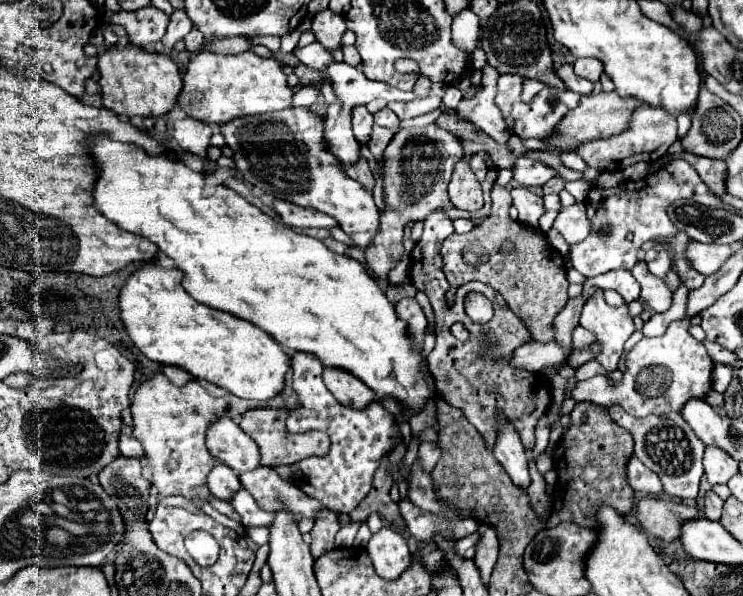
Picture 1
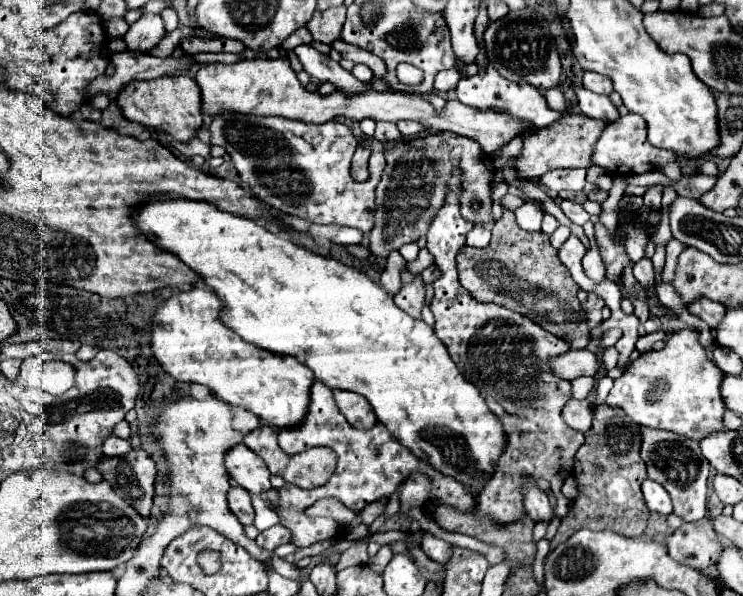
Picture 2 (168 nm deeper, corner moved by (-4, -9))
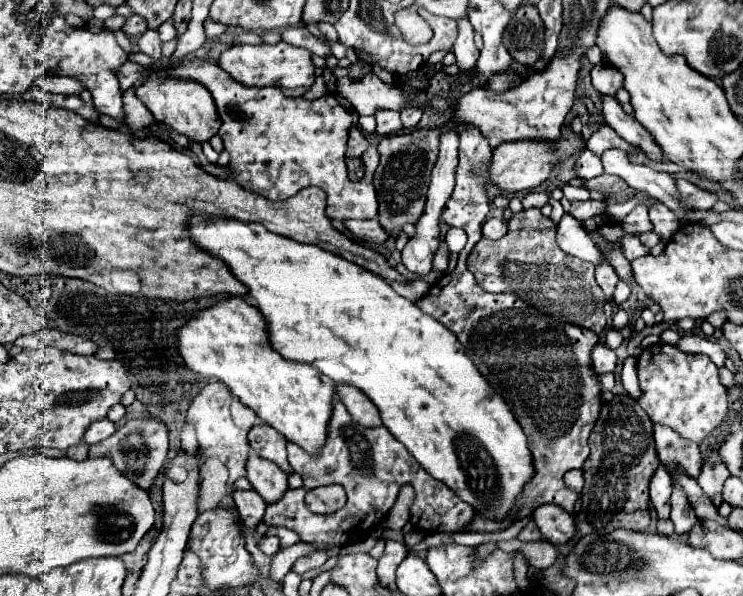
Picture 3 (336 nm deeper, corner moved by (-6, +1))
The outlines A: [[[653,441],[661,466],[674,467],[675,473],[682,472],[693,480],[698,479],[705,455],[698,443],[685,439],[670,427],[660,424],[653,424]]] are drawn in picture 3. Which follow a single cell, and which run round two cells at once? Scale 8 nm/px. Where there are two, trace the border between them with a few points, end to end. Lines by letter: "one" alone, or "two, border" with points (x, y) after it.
A: one

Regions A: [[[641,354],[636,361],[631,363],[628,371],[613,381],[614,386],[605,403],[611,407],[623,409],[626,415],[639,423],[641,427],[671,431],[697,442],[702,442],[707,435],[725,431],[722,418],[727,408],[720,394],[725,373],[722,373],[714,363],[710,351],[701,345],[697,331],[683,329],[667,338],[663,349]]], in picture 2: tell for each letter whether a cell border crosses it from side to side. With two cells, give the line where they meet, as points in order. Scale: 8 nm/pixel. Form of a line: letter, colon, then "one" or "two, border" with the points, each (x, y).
A: one

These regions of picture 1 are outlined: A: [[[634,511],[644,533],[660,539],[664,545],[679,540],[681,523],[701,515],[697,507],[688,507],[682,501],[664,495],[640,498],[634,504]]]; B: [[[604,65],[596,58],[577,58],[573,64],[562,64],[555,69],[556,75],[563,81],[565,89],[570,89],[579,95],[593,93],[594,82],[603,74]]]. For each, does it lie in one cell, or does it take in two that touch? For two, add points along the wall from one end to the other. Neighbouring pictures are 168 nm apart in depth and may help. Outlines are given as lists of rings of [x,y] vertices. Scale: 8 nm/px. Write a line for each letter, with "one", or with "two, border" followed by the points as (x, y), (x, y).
A: one
B: two, border (573, 64), (572, 69), (577, 75), (589, 79), (593, 83)

